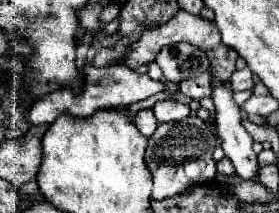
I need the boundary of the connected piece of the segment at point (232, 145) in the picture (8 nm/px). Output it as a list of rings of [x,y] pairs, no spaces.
[[[212,78],[214,84],[214,106],[216,106],[216,126],[218,136],[222,140],[222,148],[226,158],[232,160],[236,176],[242,180],[258,178],[258,156],[252,150],[252,136],[240,124],[240,108],[232,100],[232,90],[228,90],[222,82]]]

